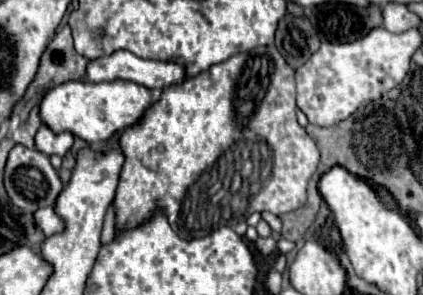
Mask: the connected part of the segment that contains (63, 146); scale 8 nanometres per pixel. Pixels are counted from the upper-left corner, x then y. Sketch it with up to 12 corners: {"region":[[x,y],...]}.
{"region":[[42,125],[36,135],[36,149],[44,155],[70,151],[74,135],[56,133]]}

